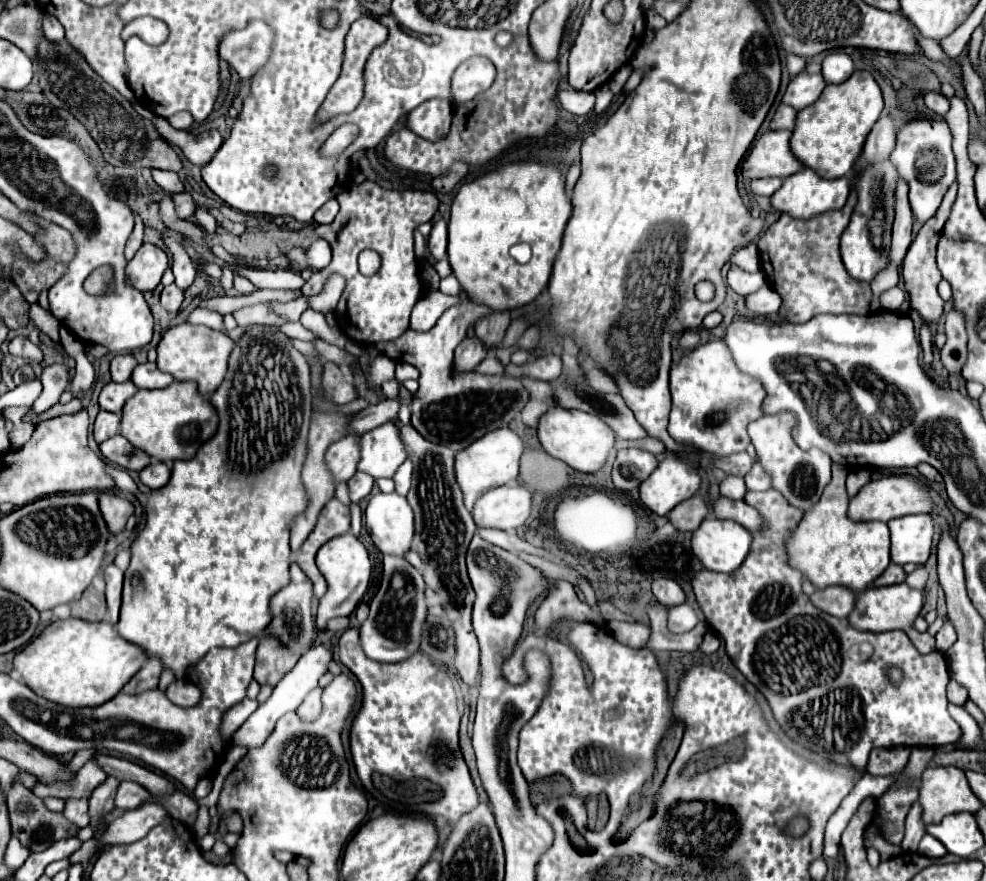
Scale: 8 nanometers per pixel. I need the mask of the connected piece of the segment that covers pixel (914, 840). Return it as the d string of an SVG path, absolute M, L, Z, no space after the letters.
M918 803L912 805L912 809L908 811L908 817L906 817L906 835L904 835L904 841L902 841L902 849L904 851L916 851L918 849L918 843L920 839L926 835L926 825L922 823L920 819L922 815L922 809Z

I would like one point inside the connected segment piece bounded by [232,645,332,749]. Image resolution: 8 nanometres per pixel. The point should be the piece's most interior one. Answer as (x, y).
(290, 692)

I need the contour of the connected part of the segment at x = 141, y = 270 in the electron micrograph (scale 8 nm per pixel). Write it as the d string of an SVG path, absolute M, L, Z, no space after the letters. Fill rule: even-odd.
M142 245L126 265L126 279L138 291L152 291L168 269L168 255L156 245Z

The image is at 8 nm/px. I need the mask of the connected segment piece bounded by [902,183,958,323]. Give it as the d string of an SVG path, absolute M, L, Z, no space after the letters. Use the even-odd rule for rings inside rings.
M956 183L950 185L950 189L946 191L936 215L926 221L922 225L922 229L918 231L916 239L912 241L906 257L904 257L904 263L902 263L902 277L904 277L904 287L910 295L910 305L920 313L920 317L926 321L926 323L938 323L940 321L940 315L944 313L944 301L942 297L938 295L938 283L942 281L942 275L940 275L940 269L936 267L936 245L938 245L938 237L942 233L942 227L950 215L950 207L956 199Z

